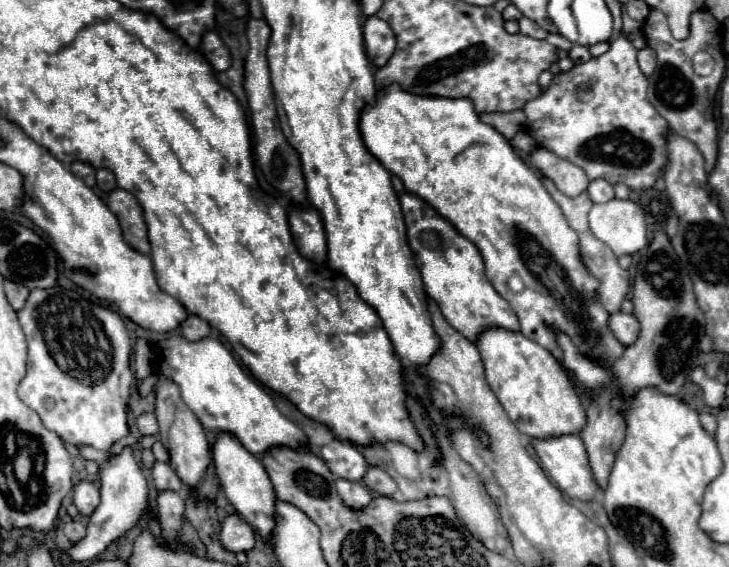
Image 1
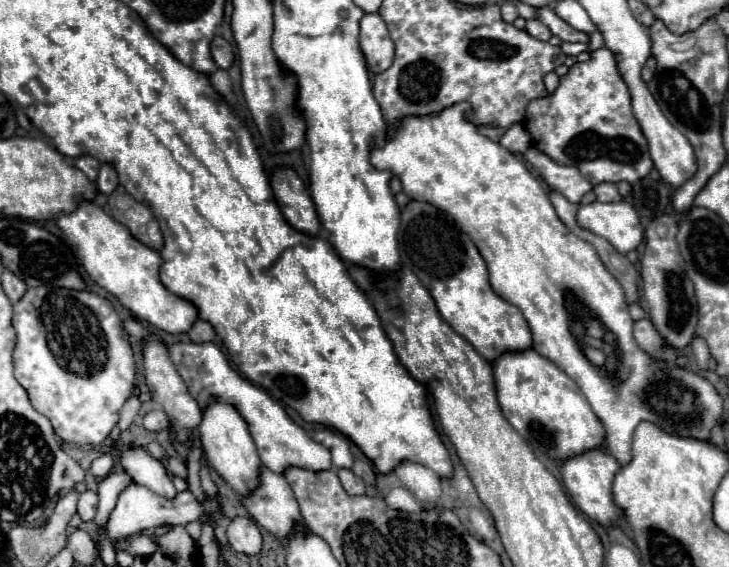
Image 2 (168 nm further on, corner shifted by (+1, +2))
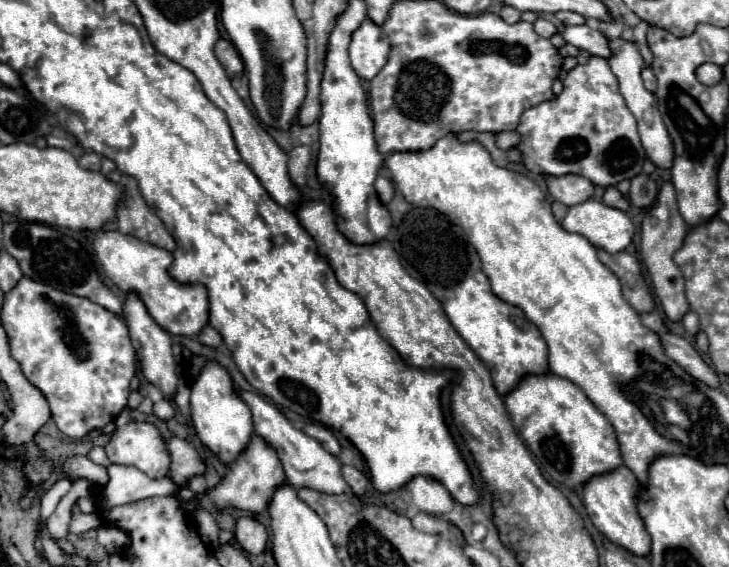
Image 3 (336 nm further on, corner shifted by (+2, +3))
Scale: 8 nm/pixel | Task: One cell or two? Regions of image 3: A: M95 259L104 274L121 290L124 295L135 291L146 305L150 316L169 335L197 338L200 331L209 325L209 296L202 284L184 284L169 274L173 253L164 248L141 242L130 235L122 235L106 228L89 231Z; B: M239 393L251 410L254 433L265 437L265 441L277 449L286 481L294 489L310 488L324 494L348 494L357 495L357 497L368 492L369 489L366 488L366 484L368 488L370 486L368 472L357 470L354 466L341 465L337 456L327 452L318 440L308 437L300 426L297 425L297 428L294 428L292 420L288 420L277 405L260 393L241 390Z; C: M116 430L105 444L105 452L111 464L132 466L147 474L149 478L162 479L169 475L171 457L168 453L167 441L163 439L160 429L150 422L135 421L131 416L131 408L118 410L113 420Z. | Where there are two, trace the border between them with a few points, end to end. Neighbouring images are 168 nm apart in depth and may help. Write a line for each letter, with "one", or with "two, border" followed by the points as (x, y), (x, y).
A: one
B: two, border (341, 465), (342, 477), (353, 494)
C: one

